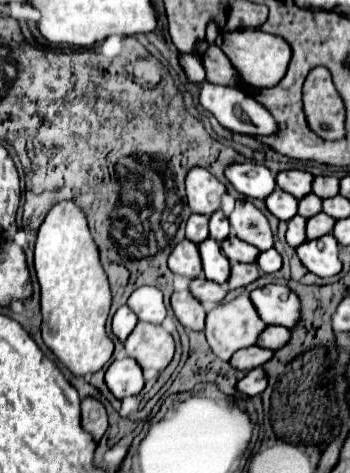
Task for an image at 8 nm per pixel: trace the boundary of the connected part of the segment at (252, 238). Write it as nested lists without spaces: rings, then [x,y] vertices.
[[[237,200],[229,222],[235,236],[247,244],[253,244],[261,250],[269,250],[275,244],[267,216],[247,200]]]

